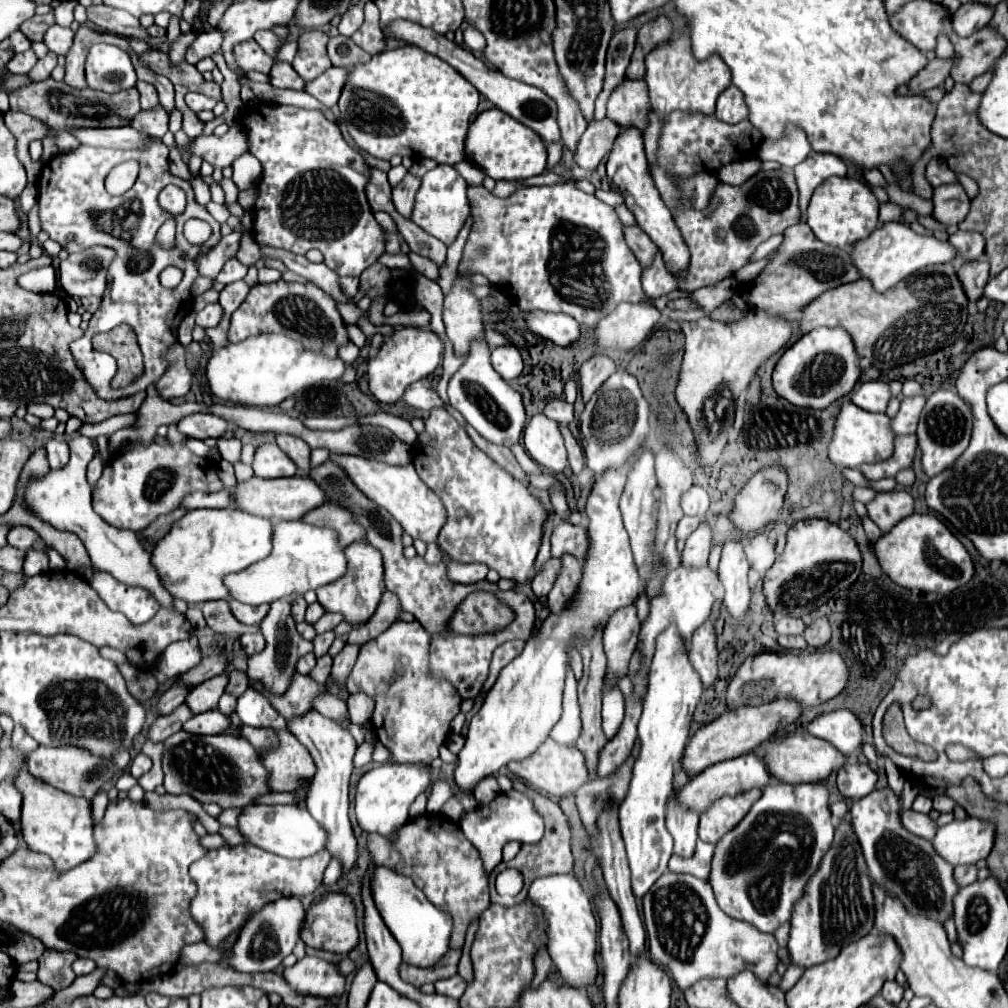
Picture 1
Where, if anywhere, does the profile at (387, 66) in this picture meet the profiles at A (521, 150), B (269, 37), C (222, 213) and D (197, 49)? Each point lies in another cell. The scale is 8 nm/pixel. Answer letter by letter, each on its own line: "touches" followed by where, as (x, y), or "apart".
A: touches (465, 141)
B: apart
C: apart
D: apart

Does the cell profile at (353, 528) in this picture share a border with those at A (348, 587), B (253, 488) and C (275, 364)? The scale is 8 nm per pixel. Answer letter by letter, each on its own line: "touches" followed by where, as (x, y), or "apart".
A: touches (355, 542)
B: touches (313, 510)
C: apart

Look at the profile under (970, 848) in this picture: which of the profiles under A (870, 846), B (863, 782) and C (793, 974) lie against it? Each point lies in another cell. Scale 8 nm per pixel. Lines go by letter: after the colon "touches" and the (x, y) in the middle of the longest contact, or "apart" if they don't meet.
A: touches (940, 856)
B: apart
C: apart

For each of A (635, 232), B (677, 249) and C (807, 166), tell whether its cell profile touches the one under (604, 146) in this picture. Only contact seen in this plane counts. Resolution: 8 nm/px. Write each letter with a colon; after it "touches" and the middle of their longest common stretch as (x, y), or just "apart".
A: apart
B: touches (613, 145)
C: apart

